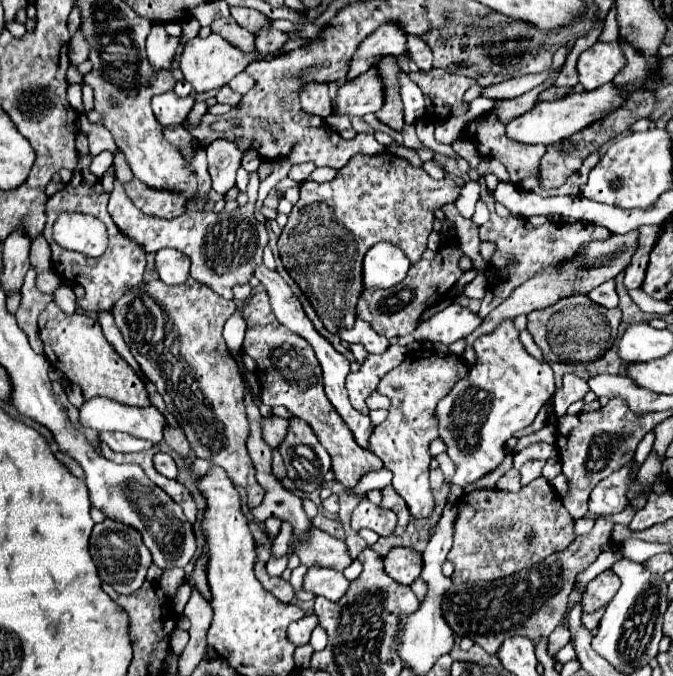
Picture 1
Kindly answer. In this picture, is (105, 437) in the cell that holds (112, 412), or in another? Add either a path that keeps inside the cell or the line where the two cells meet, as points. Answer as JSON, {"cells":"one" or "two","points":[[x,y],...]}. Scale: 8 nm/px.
{"cells":"two","points":[[98,433],[104,431],[124,432],[130,434],[131,436],[134,436],[135,438],[150,440],[154,443]]}

